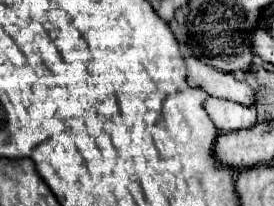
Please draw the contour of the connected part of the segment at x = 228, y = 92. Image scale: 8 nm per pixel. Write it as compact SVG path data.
M186 57L186 67L188 67L188 83L192 87L200 87L212 97L230 99L246 107L256 103L256 91L246 81L236 79L234 75L228 73L214 71L196 57Z

